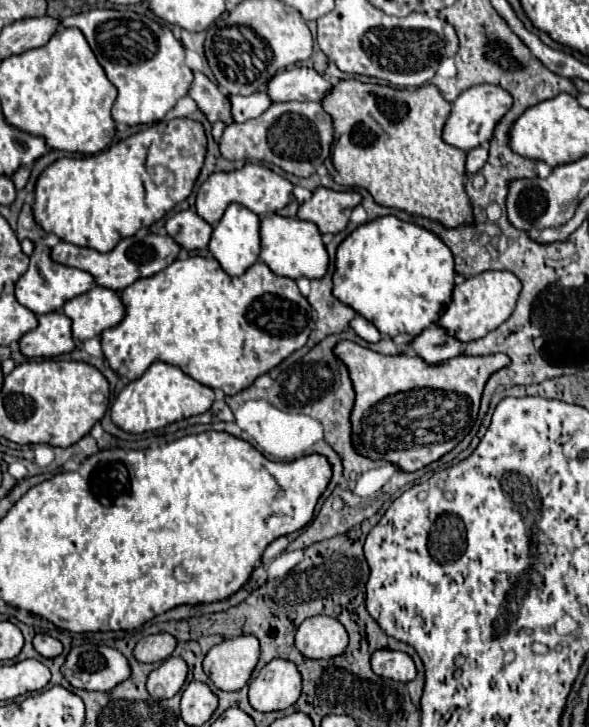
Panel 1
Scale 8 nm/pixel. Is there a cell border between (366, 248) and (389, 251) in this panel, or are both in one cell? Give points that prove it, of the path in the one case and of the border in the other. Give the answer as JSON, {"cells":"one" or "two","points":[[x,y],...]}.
{"cells":"one","points":[[378,249]]}

